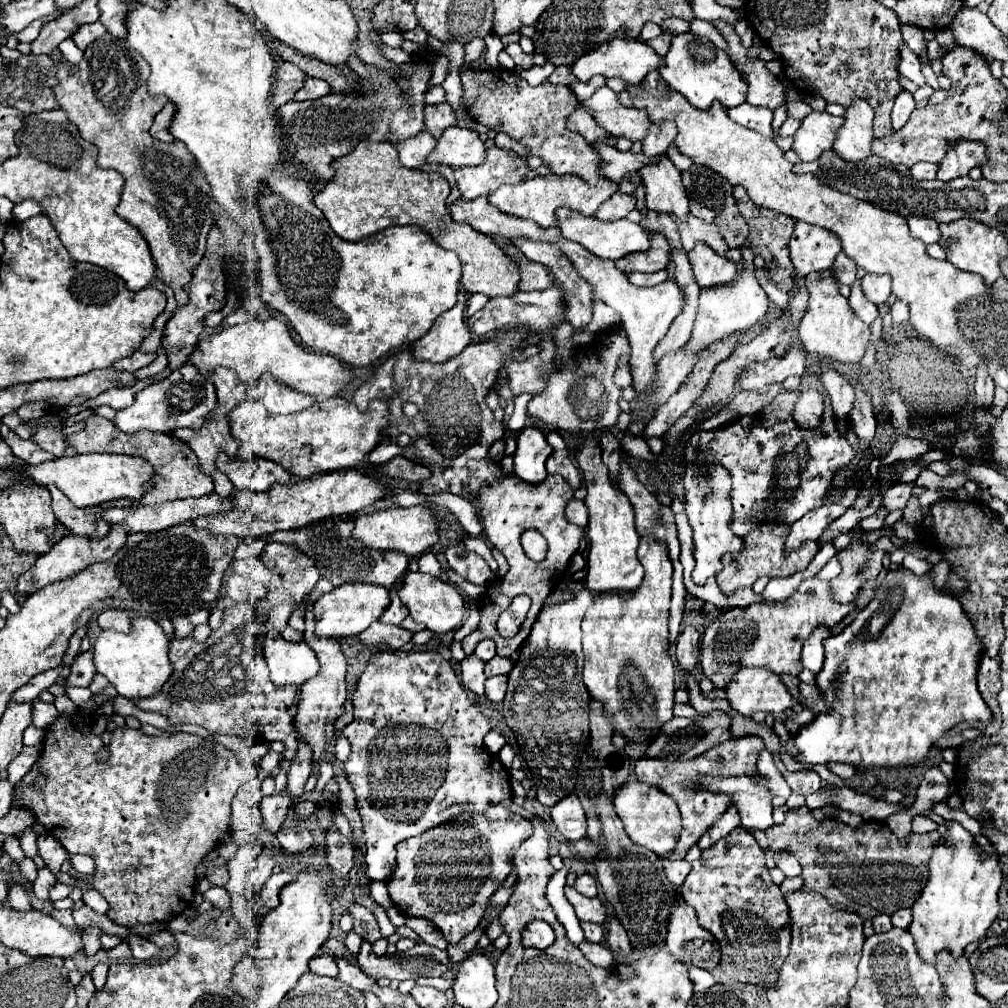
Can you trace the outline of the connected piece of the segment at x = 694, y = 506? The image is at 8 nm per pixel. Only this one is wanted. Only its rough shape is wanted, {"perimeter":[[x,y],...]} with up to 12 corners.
{"perimeter":[[688,465],[686,515],[696,585],[742,551],[730,531],[730,475]]}

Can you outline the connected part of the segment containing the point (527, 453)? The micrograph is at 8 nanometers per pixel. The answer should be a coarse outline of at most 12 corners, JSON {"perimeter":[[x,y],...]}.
{"perimeter":[[524,427],[516,439],[514,473],[544,481],[552,453],[544,433]]}

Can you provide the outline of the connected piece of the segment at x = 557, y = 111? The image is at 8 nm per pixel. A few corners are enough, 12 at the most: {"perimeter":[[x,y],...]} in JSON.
{"perimeter":[[514,71],[460,73],[476,123],[596,185],[600,155],[566,129],[578,99]]}

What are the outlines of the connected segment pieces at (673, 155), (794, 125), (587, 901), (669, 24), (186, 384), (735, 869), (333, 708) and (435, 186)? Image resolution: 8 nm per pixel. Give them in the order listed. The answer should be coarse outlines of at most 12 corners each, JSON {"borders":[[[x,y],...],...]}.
{"borders":[[[674,145],[666,155],[684,173],[692,169],[692,159],[682,155]],[[788,117],[780,127],[780,137],[794,135],[800,119]],[[564,887],[580,921],[604,923],[606,909],[598,897],[584,897]],[[664,19],[662,29],[674,35],[690,31],[688,21]],[[184,363],[136,393],[122,433],[200,429],[216,391]],[[742,827],[692,863],[682,897],[736,981],[770,987],[790,917]],[[334,639],[304,641],[320,671],[300,687],[294,727],[318,767],[344,715],[346,659]],[[392,143],[336,159],[314,197],[344,241],[416,225],[462,261],[462,287],[518,291],[490,237],[450,219],[440,173],[408,169]]]}

